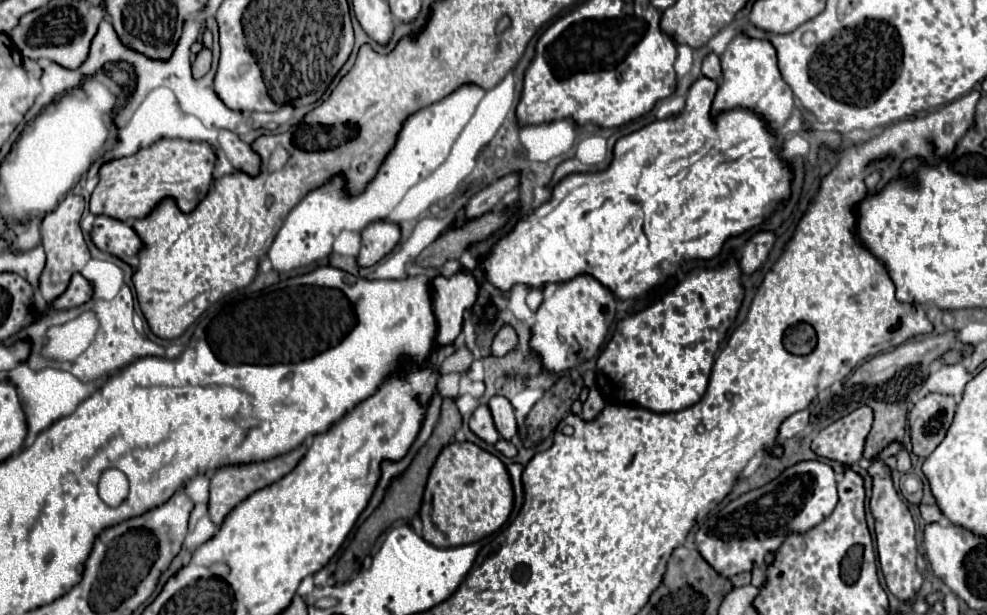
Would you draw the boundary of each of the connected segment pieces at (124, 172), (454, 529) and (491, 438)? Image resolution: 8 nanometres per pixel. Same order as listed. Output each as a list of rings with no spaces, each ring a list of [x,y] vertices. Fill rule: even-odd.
[[[164,138],[152,146],[140,148],[132,156],[114,158],[100,166],[100,180],[90,198],[90,212],[104,214],[126,222],[128,218],[144,218],[162,198],[176,198],[182,212],[192,212],[208,194],[212,184],[214,152],[204,142],[188,142],[180,138]]]
[[[454,440],[442,448],[442,452],[438,454],[438,458],[430,470],[430,478],[428,478],[422,506],[420,506],[420,520],[424,524],[422,538],[438,548],[454,548],[454,546],[478,542],[478,540],[490,536],[492,532],[496,532],[508,520],[512,506],[514,506],[514,490],[512,490],[510,474],[508,474],[504,462],[498,456],[482,450],[480,446],[476,446],[472,442]]]
[[[478,406],[470,418],[470,430],[482,438],[484,442],[488,444],[496,444],[500,434],[494,426],[494,420],[492,420],[492,414],[490,414],[490,408],[488,406]]]

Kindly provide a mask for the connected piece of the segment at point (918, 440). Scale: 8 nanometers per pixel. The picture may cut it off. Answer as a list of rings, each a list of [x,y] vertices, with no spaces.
[[[928,394],[914,404],[908,414],[912,452],[916,456],[930,456],[934,448],[944,440],[946,430],[952,424],[956,402],[946,394]]]

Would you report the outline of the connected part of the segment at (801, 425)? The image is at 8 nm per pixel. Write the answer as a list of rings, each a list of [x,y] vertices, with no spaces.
[[[800,410],[782,422],[780,438],[792,438],[792,436],[804,432],[808,428],[808,424],[810,424],[810,410]]]

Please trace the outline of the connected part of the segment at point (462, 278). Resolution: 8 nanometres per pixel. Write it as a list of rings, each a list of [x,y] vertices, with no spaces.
[[[456,272],[452,278],[432,280],[434,314],[438,320],[438,346],[452,344],[462,330],[462,312],[472,308],[478,294],[478,280],[472,272]]]

